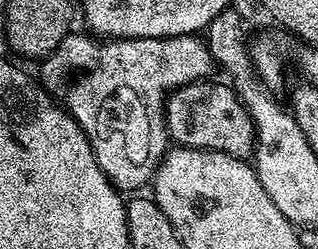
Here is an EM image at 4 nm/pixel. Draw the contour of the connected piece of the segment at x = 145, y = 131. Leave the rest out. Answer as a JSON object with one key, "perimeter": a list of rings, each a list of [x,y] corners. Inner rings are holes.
{"perimeter":[[[70,32],[40,63],[40,85],[83,128],[99,168],[103,168],[107,180],[118,192],[137,192],[140,186],[148,187],[157,172],[158,161],[165,157],[171,142],[165,127],[165,99],[180,86],[210,77],[209,69],[214,69],[215,63],[208,45],[199,39],[197,34],[184,34],[174,38],[98,40],[85,32]]]}

